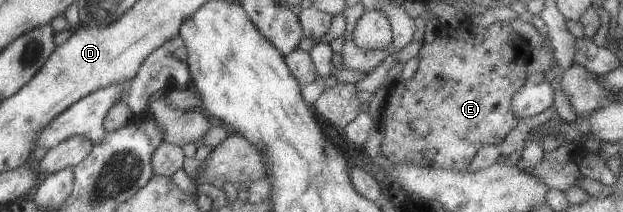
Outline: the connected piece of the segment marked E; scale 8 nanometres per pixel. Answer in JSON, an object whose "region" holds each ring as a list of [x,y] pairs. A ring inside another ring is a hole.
{"region":[[[469,20],[461,21],[461,29],[454,29],[461,37],[455,31],[449,31],[449,35],[439,32],[431,43],[423,43],[416,55],[418,66],[413,77],[399,80],[391,91],[387,91],[379,121],[383,124],[380,150],[392,165],[415,163],[421,167],[465,171],[483,145],[499,145],[519,123],[509,105],[514,93],[528,83],[525,73],[531,50],[529,44],[507,22],[497,21],[485,28],[469,27],[467,31],[465,25],[469,25]],[[415,119],[427,121],[425,137],[411,129],[411,121]]]}

